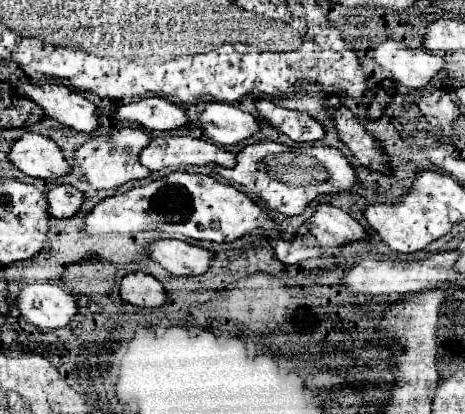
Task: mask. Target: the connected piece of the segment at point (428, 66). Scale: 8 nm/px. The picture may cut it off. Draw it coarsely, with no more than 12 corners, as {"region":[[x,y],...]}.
{"region":[[386,40],[372,60],[408,88],[424,88],[444,60]]}

